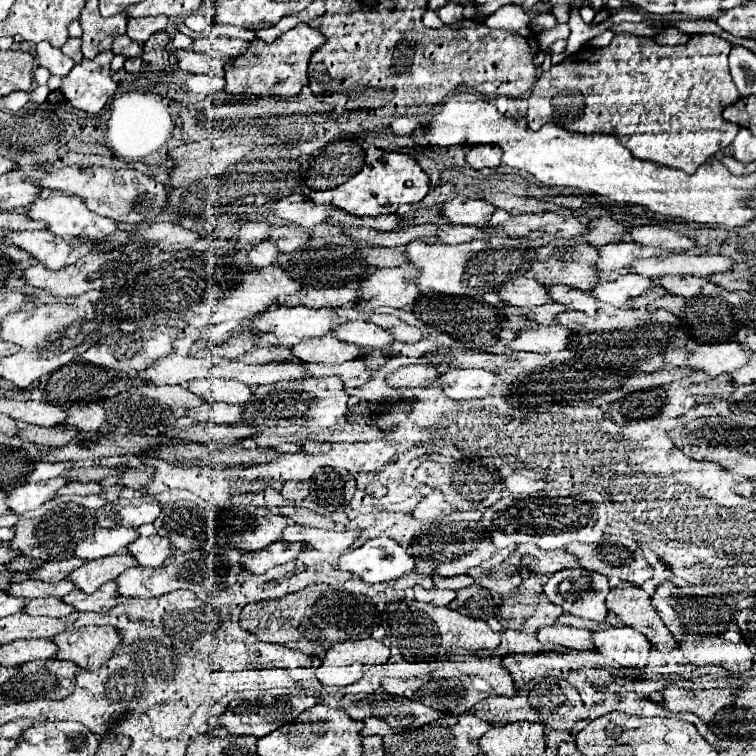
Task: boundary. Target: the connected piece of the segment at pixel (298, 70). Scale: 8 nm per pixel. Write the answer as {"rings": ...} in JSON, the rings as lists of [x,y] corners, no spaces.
{"rings":[[[299,23],[297,27],[279,35],[273,43],[265,43],[261,39],[253,39],[249,49],[235,57],[225,67],[225,91],[231,95],[277,95],[277,97],[293,97],[307,85],[307,63],[313,51],[317,51],[325,43],[325,37],[311,29],[307,23]]]}

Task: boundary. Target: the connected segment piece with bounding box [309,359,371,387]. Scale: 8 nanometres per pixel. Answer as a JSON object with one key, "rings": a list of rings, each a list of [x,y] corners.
{"rings":[[[363,359],[349,361],[343,365],[311,365],[309,373],[315,377],[323,375],[339,375],[345,383],[345,387],[361,387],[371,379],[371,371],[367,369]]]}

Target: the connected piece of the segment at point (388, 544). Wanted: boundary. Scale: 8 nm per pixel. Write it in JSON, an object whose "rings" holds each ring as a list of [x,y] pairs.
{"rings":[[[371,539],[363,547],[343,555],[339,559],[339,569],[355,573],[367,583],[381,583],[411,573],[415,569],[415,559],[405,547],[391,539]]]}

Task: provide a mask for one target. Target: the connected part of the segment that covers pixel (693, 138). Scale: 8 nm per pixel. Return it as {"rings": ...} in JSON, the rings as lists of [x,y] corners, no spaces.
{"rings":[[[615,35],[615,39],[611,41],[609,47],[601,47],[601,49],[583,49],[581,53],[575,53],[567,59],[567,63],[561,62],[553,65],[549,71],[546,71],[536,81],[532,88],[532,94],[537,93],[537,87],[539,87],[539,93],[541,95],[549,95],[551,97],[551,87],[561,87],[561,91],[571,91],[571,89],[579,89],[581,95],[585,97],[585,107],[583,107],[583,115],[577,115],[577,117],[563,117],[559,115],[559,123],[565,127],[565,129],[571,129],[571,131],[577,131],[577,133],[611,133],[611,135],[619,135],[625,143],[625,147],[639,159],[647,159],[647,161],[655,161],[659,165],[667,165],[667,167],[673,167],[673,169],[681,169],[685,173],[693,173],[701,163],[705,163],[709,157],[713,157],[719,149],[725,149],[737,135],[739,131],[739,125],[733,125],[733,123],[727,123],[723,117],[721,117],[721,111],[735,103],[741,95],[729,75],[729,65],[727,65],[727,55],[729,55],[729,49],[731,45],[715,35],[689,35],[689,41],[687,43],[681,43],[681,45],[657,45],[655,41],[651,39],[643,39],[643,37],[637,37],[637,35]]]}

